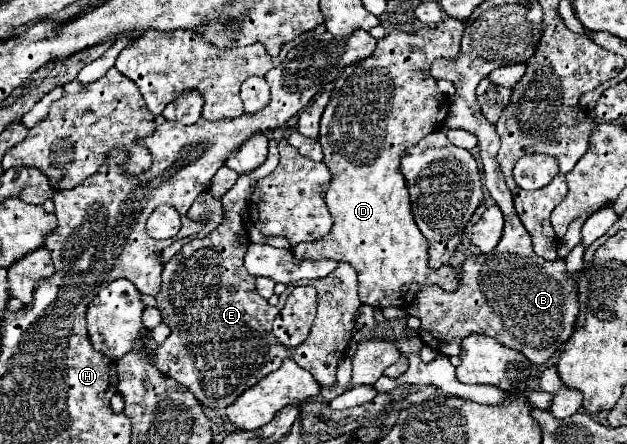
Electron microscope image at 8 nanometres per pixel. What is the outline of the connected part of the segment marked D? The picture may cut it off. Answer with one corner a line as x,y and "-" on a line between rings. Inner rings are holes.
446,19
436,27
422,27
418,33
390,31
386,37
378,39
374,53
366,61
358,61
344,69
346,85
334,89
330,105
326,105
320,119
320,145
324,151
324,163
332,173
330,187
326,191
326,205
334,219
330,233
314,243
304,243
294,247
294,255
300,259
338,259
348,261
358,271
358,297
362,303
372,307
406,307
414,301
416,293
432,283
448,289
458,287
458,273
450,265
438,269
428,267
428,241
414,223
410,211
410,197
406,181
400,171
400,157
404,149
416,145
422,137
438,129
446,117
444,95
436,89
436,79
428,73
430,63
438,57
456,59
460,53
464,23
458,19

